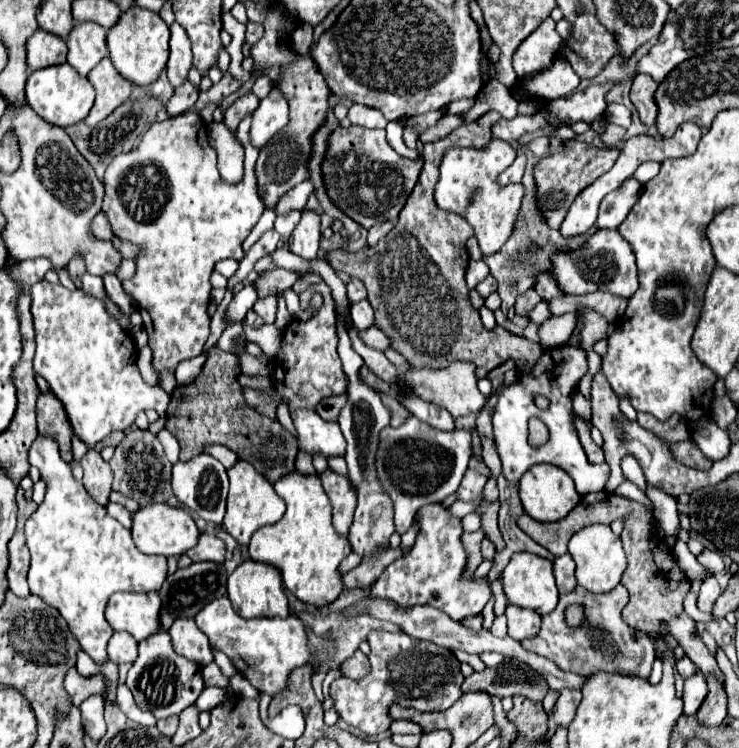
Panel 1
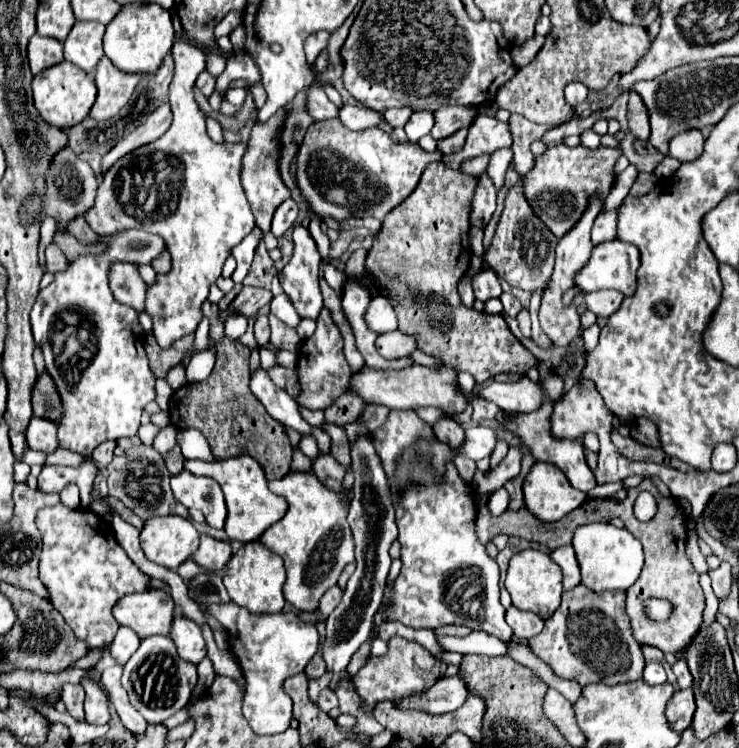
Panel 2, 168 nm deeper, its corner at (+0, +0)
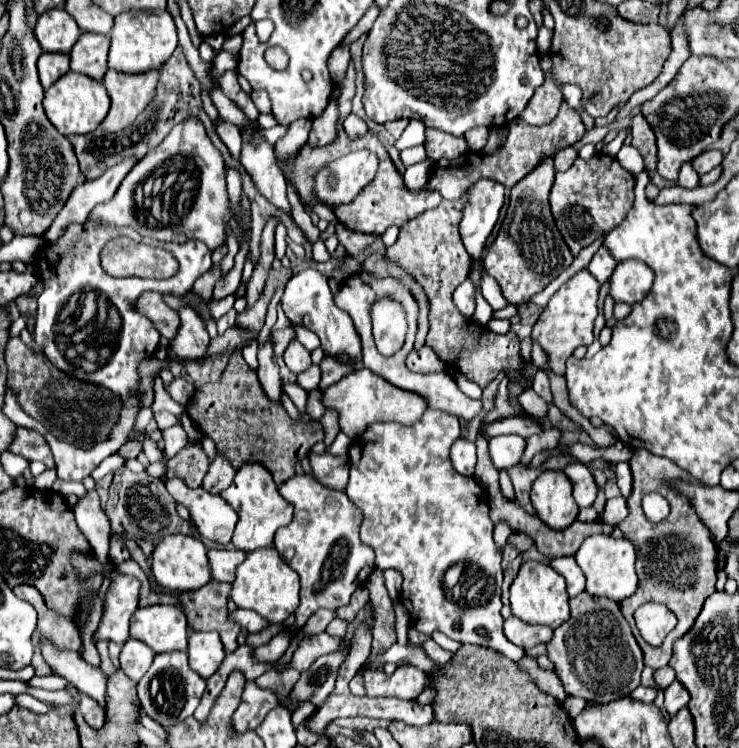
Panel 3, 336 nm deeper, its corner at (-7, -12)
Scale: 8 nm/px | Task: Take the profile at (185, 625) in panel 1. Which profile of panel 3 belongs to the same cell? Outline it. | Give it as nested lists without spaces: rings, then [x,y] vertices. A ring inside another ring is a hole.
[[[191,632],[187,652],[189,666],[203,678],[209,678],[225,658],[223,644],[215,632]]]

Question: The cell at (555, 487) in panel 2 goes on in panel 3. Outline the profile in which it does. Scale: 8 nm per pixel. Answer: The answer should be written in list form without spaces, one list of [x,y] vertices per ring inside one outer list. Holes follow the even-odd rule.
[[[545,470],[533,482],[531,504],[537,516],[553,530],[565,530],[579,513],[579,506],[571,496],[571,482],[561,470]]]

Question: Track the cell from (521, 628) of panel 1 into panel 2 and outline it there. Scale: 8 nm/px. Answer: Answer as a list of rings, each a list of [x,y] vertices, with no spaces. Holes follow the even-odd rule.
[[[510,606],[506,610],[506,622],[514,630],[514,636],[520,640],[528,640],[528,638],[540,634],[542,626],[544,626],[544,622],[538,614],[524,612],[524,610],[518,610],[514,606]]]

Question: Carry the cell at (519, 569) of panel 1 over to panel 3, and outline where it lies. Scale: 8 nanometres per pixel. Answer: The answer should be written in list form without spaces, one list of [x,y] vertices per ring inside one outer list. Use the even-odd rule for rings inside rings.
[[[525,562],[511,584],[511,610],[513,616],[529,624],[545,624],[553,630],[559,628],[569,618],[569,596],[565,590],[565,580],[551,566],[541,562]]]

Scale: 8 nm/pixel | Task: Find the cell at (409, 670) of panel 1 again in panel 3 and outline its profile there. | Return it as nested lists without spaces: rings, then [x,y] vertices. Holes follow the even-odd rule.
[[[399,666],[391,676],[385,670],[365,672],[367,696],[393,696],[403,700],[417,700],[417,696],[431,684],[431,678],[415,666]]]

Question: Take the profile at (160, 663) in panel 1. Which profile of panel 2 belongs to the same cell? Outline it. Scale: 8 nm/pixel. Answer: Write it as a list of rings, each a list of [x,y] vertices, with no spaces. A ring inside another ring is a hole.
[[[150,636],[142,640],[136,654],[128,660],[122,674],[122,686],[126,688],[132,706],[152,724],[160,724],[190,702],[190,692],[198,682],[196,666],[182,660],[170,636]]]

